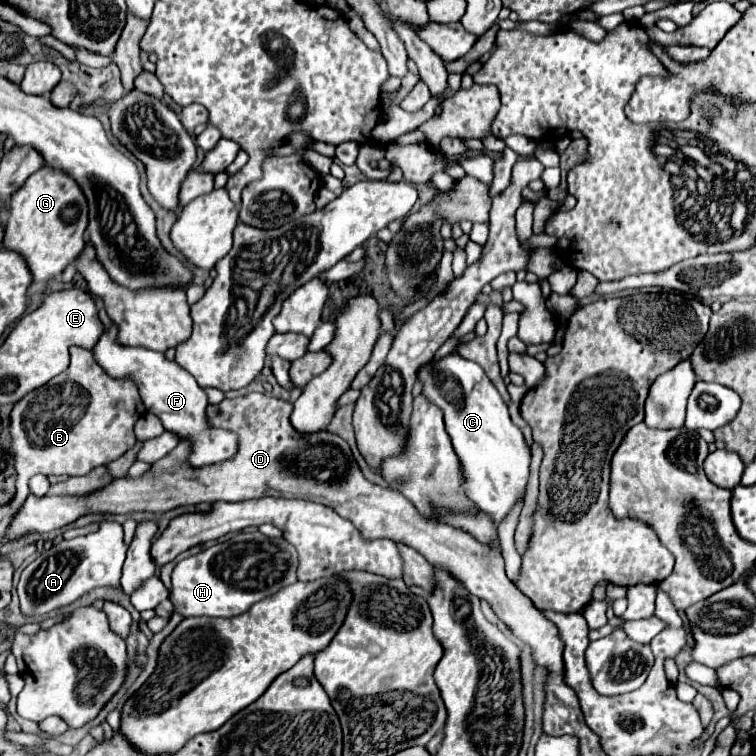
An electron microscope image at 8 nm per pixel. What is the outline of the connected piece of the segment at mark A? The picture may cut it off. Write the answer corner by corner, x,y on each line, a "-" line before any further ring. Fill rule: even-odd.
103,522
95,534
77,536
73,540
63,540
47,552
41,552
23,572
17,584
21,614
23,616
45,616
51,610
73,604
83,592
95,586
121,588
121,566
125,562
127,546
123,542
123,526
117,522

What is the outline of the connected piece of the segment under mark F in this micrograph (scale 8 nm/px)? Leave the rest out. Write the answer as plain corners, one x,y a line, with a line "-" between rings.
111,326
111,330
99,338
97,346
93,348
95,360
103,366
103,370
109,376
113,378
131,376
135,380
147,412
155,414
167,432
173,432
179,440
187,440
191,444
191,454
187,458
187,464
191,468
199,468
199,466
209,466
233,458
239,448
239,438
229,430
209,426
205,416
207,394
203,392
203,388
197,386
195,378
191,378
189,372
181,370
173,360
169,362
161,352
117,344
115,332
117,328

